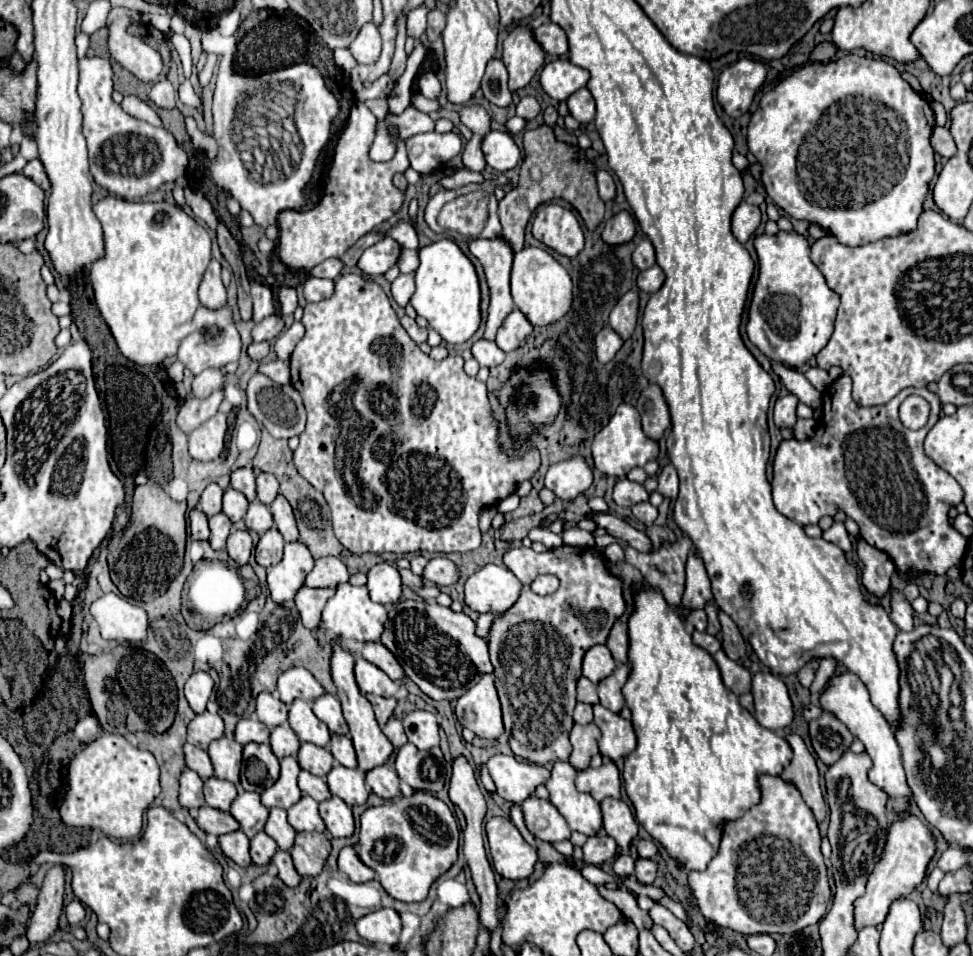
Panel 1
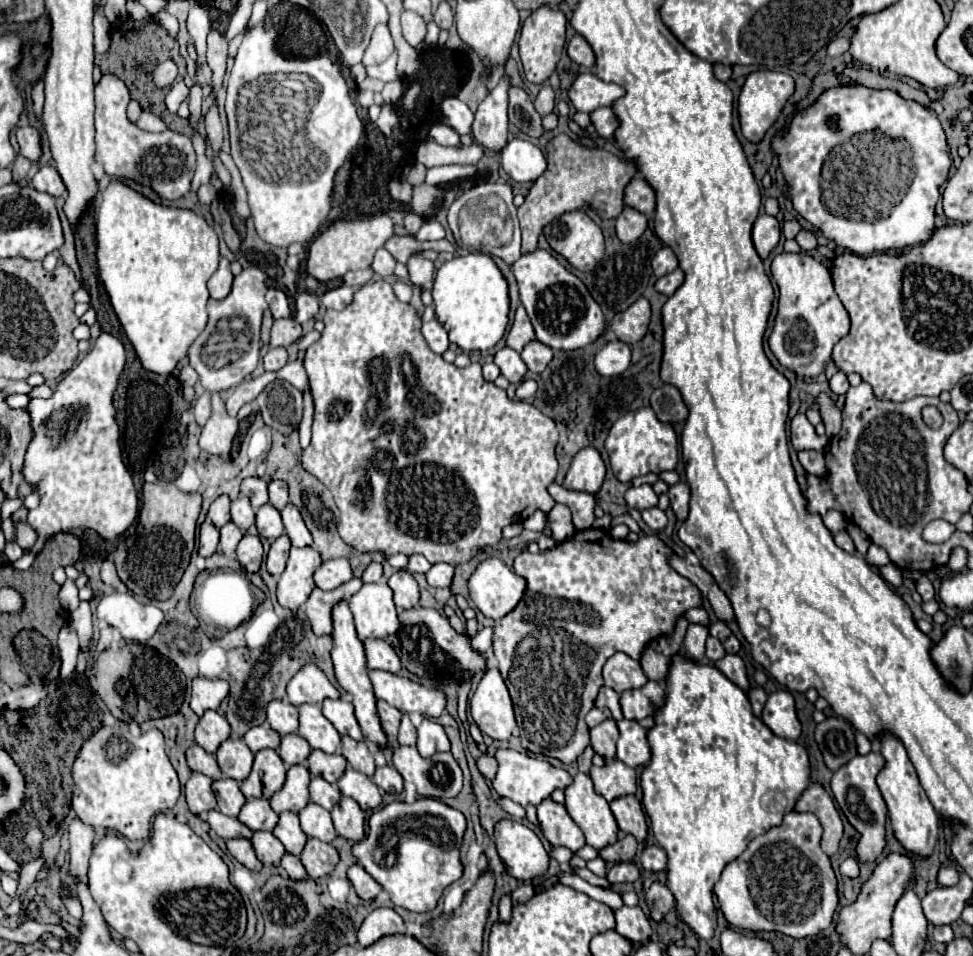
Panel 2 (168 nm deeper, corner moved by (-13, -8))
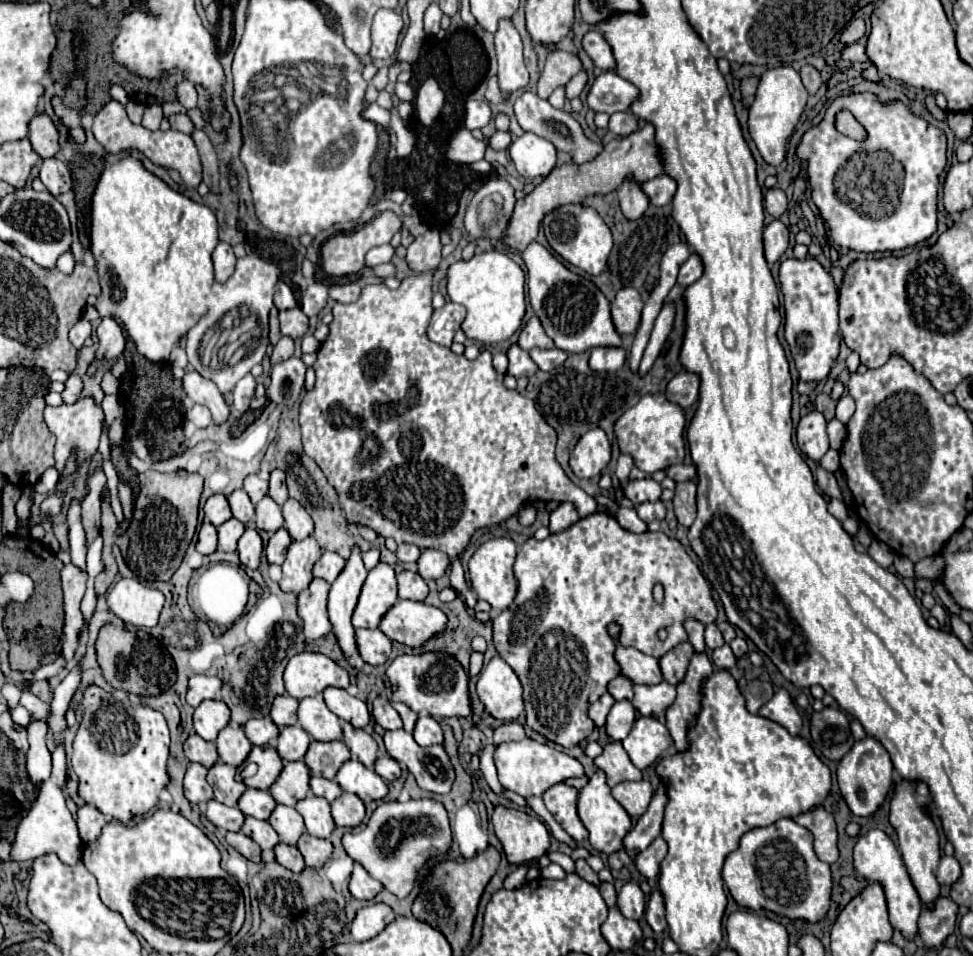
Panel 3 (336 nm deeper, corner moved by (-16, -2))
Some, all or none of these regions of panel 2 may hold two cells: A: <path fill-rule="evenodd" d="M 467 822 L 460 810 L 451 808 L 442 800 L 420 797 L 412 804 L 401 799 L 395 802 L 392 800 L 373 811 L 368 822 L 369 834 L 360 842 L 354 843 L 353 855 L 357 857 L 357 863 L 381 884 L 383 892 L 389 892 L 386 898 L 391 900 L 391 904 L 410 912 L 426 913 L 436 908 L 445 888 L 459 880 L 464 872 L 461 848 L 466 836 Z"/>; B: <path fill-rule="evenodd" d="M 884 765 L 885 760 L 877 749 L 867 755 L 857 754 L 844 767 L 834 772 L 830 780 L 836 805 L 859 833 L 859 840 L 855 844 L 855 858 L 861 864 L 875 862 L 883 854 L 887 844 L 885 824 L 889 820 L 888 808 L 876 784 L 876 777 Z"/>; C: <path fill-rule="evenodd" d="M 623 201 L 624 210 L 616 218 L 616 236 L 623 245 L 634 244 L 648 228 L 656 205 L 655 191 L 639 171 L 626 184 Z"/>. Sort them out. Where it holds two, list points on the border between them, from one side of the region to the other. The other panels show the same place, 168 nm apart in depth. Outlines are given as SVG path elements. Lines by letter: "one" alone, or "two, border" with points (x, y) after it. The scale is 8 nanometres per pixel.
A: one
B: one
C: two, border (624, 207), (637, 209), (650, 218)

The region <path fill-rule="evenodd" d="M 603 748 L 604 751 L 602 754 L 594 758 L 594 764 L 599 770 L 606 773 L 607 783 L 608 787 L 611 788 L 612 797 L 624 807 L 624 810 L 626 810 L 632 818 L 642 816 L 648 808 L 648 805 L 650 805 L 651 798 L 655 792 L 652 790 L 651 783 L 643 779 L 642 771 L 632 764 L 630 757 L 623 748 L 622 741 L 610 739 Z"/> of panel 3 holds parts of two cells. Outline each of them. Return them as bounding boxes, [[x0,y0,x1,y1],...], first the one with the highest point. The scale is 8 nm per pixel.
[[594,740,643,788],[611,780,654,818]]

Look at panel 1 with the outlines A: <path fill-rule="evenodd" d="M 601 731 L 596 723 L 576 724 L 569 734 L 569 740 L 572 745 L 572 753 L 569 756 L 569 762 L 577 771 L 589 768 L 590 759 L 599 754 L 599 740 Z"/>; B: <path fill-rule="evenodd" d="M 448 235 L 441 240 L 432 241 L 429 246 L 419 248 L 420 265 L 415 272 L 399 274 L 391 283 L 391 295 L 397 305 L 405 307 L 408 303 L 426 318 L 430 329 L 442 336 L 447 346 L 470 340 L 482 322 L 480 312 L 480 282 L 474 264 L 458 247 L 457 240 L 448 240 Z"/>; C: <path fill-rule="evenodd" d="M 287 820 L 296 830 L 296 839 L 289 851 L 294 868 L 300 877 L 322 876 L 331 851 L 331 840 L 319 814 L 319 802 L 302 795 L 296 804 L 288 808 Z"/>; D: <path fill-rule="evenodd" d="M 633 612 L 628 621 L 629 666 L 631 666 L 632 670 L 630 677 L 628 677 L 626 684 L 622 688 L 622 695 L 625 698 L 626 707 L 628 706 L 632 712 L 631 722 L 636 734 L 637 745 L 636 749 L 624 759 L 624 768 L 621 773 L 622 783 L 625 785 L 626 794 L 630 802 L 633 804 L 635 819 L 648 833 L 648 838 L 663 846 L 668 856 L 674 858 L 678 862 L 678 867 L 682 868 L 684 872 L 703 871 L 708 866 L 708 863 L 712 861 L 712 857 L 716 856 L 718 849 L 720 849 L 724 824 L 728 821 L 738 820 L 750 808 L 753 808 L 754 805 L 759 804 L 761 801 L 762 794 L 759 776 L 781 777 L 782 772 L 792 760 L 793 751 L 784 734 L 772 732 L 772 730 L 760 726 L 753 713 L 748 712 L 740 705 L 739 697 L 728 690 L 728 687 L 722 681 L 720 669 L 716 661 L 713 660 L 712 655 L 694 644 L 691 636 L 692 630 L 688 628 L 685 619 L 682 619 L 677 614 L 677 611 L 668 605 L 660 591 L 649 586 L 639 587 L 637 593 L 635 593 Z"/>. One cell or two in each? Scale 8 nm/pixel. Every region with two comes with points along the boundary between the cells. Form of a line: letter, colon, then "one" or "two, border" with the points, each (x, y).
A: one
B: two, border (415, 272), (415, 289), (410, 296), (409, 302)
C: two, border (296, 833), (298, 831), (320, 831), (325, 833)
D: one

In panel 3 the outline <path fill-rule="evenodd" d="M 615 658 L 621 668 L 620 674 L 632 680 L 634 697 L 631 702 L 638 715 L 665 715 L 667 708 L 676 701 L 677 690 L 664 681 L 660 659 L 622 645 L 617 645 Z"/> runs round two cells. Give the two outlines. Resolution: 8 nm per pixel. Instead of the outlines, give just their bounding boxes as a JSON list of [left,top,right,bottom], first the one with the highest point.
[[615,645,664,685],[632,681,677,717]]

